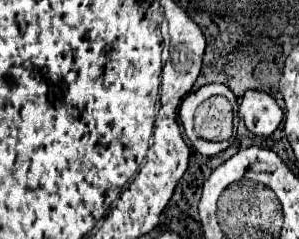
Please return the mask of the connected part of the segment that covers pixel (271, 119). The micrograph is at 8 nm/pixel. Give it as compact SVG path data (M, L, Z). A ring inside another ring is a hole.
M247 91L243 95L239 115L245 121L245 127L259 137L269 137L283 119L281 107L263 91Z

